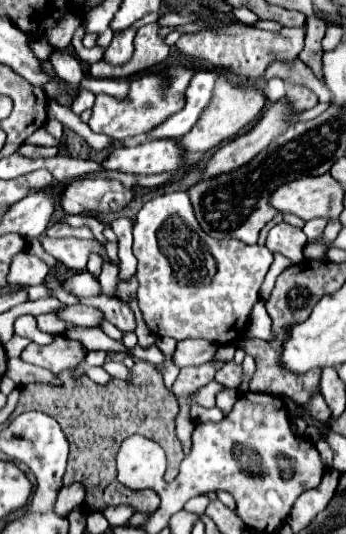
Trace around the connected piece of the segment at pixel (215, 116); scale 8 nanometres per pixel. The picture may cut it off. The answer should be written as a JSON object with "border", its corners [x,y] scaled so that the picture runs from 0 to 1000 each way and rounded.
{"border":[[[639,139],[627,146],[627,161],[616,169],[616,191],[604,195],[604,206],[592,206],[592,213],[581,213],[569,236],[558,236],[558,243],[546,251],[535,251],[535,258],[523,258],[529,277],[540,285],[598,285],[610,277],[650,270],[656,262],[685,258],[702,240],[743,228],[766,195],[772,195],[772,180],[760,172],[749,172],[743,165],[725,165],[725,161],[673,157],[656,146],[656,139]]]}

